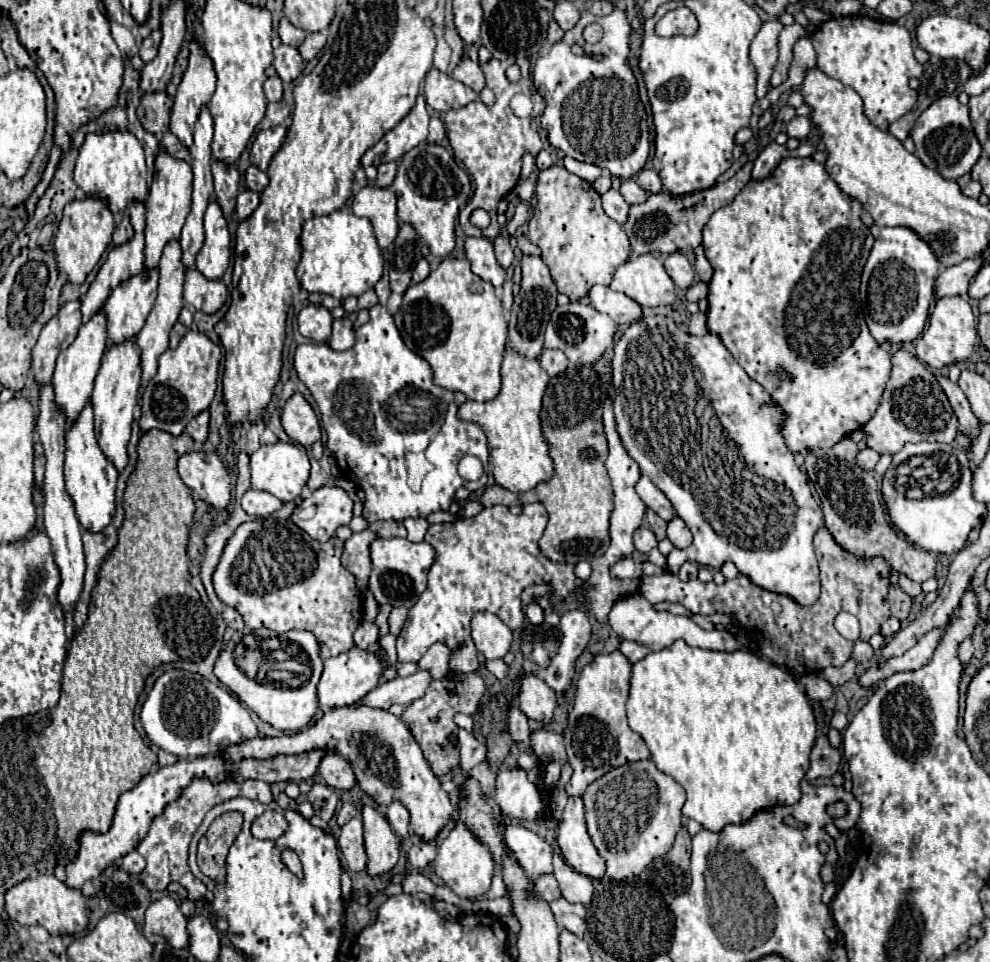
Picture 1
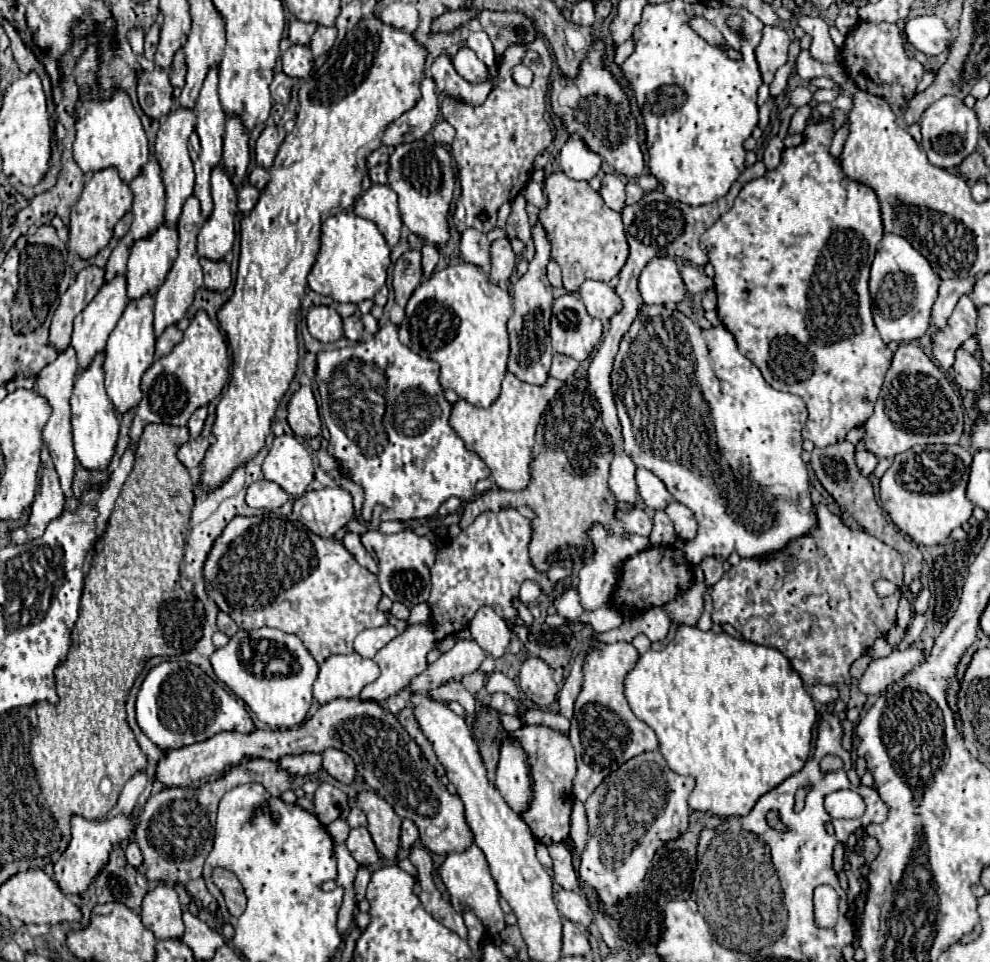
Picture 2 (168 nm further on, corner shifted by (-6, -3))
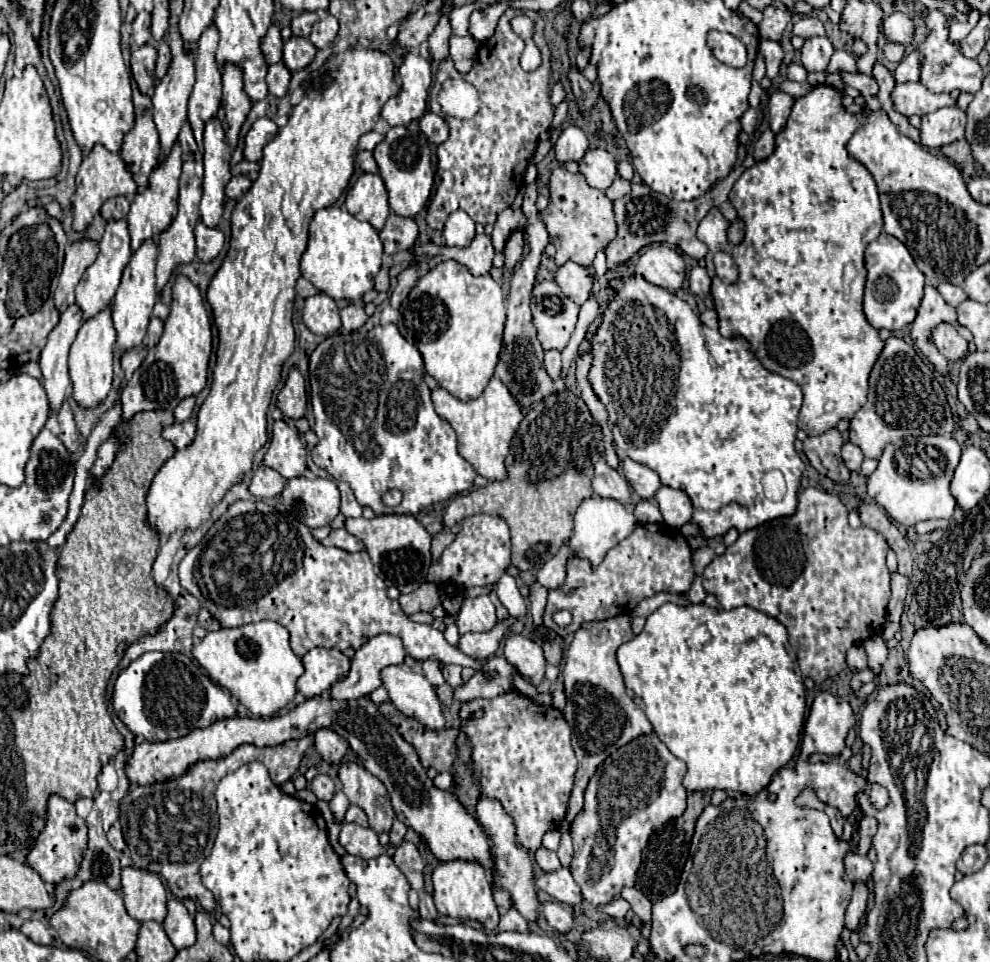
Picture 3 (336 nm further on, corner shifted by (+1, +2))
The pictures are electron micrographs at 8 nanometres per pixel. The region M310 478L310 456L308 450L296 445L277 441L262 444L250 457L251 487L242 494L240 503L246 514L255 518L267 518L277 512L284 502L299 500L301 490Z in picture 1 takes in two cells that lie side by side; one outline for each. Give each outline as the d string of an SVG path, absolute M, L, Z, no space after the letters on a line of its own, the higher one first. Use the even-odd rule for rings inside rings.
M277 441L275 444L262 444L250 457L251 487L270 492L281 502L299 500L301 490L310 478L310 456L308 450L296 445Z
M250 487L242 494L240 503L244 513L255 518L267 518L277 512L284 502L281 502L279 498L273 496L270 492Z

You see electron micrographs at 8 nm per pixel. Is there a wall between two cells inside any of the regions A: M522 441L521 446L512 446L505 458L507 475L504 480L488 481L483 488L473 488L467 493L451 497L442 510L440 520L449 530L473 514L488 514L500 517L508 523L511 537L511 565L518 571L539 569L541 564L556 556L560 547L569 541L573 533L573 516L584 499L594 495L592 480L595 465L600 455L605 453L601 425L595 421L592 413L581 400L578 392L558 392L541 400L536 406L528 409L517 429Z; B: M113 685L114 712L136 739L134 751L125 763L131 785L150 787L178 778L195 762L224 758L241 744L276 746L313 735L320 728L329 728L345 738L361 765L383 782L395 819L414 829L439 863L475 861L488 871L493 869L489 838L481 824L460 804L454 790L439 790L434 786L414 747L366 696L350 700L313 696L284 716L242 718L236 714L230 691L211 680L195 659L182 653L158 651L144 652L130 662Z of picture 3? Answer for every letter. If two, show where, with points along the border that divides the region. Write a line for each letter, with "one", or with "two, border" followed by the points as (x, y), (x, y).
A: one
B: two, border (236, 716), (218, 719), (206, 727), (196, 728), (181, 737), (164, 741), (136, 740)

